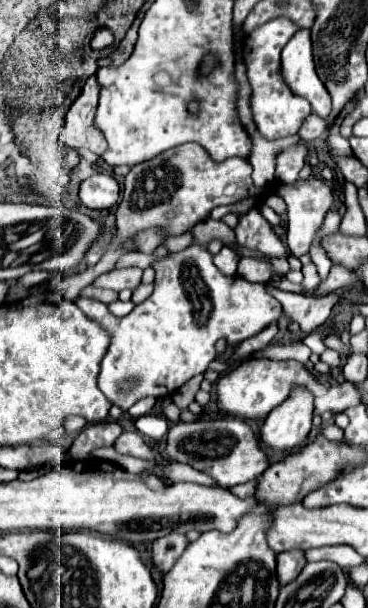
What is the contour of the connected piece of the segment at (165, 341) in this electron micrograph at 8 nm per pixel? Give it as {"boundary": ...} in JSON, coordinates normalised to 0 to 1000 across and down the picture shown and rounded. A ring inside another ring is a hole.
{"boundary":[[[519,401],[421,431],[416,441],[427,444],[416,484],[334,523],[307,520],[280,497],[204,493],[226,516],[269,530],[302,553],[264,632],[291,658],[329,674],[351,674],[394,651],[443,655],[470,648],[508,625],[563,609],[563,599],[584,592],[590,559],[639,569],[753,530],[769,513],[764,500],[726,484],[715,467],[601,451],[557,405]],[[340,628],[356,632],[351,641],[329,638]],[[427,635],[448,635],[454,641],[427,641]]]}

